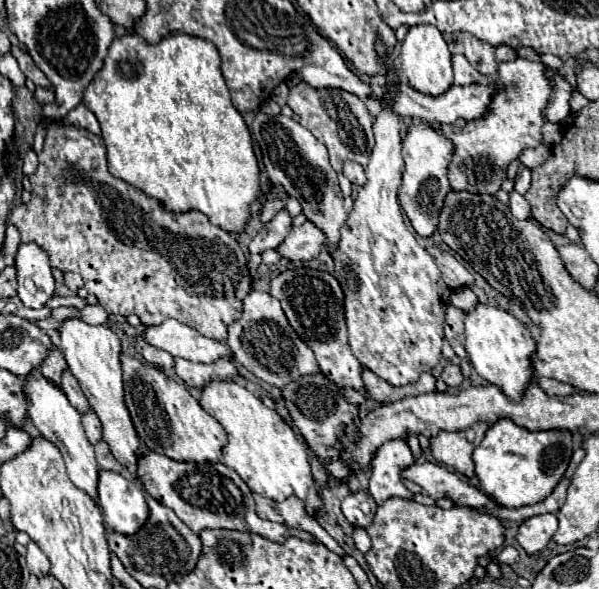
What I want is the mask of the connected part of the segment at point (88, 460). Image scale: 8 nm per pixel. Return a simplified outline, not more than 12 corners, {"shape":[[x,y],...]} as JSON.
{"shape":[[39,371],[27,413],[63,455],[69,479],[97,501],[99,465],[81,413]]}

